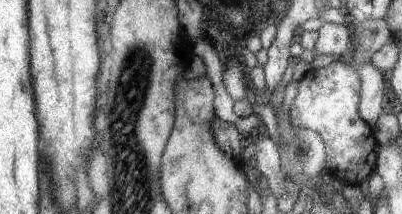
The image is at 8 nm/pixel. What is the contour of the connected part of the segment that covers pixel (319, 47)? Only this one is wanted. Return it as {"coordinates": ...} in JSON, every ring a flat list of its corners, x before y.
{"coordinates":[[323,23,317,28,318,37,316,39,313,52,328,56,331,54,338,59,350,60,350,30,348,27,336,23]]}

